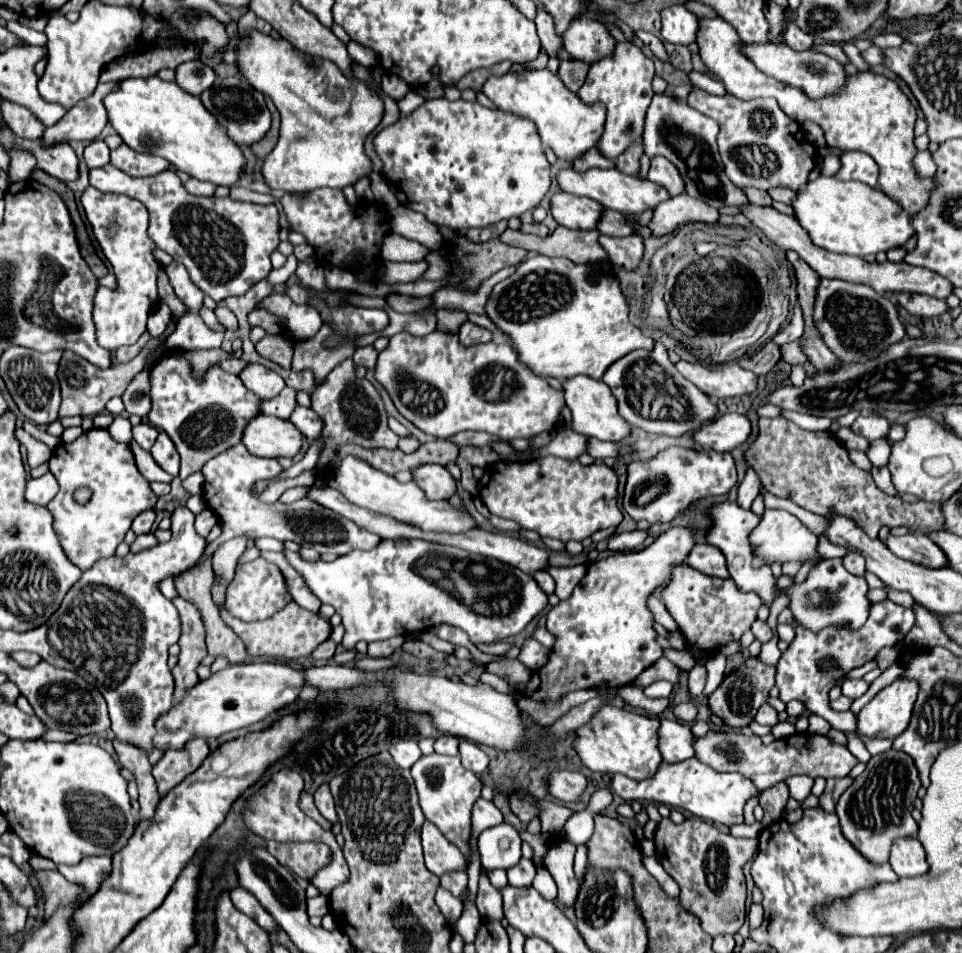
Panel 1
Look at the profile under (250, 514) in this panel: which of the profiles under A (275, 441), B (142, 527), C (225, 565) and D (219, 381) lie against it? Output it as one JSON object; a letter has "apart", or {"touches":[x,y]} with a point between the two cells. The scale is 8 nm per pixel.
{"A":{"touches":[256,455]},"B":"apart","C":{"touches":[227,541]},"D":{"touches":[218,454]}}

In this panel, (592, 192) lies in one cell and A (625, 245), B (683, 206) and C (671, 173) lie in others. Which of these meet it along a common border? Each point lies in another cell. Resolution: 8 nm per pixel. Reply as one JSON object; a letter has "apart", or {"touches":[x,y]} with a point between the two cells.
{"A":"apart","B":{"touches":[662,201]},"C":{"touches":[659,185]}}

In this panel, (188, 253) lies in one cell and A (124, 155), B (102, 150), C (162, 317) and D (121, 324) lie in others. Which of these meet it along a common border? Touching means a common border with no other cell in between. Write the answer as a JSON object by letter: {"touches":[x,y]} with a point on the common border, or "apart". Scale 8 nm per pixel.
{"A":{"touches":[137,176]},"B":{"touches":[99,166]},"C":"apart","D":{"touches":[134,199]}}

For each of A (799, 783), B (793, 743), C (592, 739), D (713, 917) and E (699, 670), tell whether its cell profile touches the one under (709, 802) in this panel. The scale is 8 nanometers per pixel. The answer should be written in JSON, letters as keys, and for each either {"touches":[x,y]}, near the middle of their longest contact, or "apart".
{"A":"apart","B":{"touches":[729,772]},"C":{"touches":[637,779]},"D":{"touches":[705,820]},"E":"apart"}

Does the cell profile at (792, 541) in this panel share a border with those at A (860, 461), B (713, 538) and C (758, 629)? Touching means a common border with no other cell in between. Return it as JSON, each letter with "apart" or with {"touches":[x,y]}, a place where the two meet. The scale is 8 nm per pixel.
{"A":"apart","B":{"touches":[752,548]},"C":"apart"}

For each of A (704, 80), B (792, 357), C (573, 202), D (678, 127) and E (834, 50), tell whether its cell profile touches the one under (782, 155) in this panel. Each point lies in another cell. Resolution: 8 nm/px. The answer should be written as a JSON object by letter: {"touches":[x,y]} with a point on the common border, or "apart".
{"A":{"touches":[711,93]},"B":"apart","C":"apart","D":{"touches":[716,141]},"E":"apart"}

